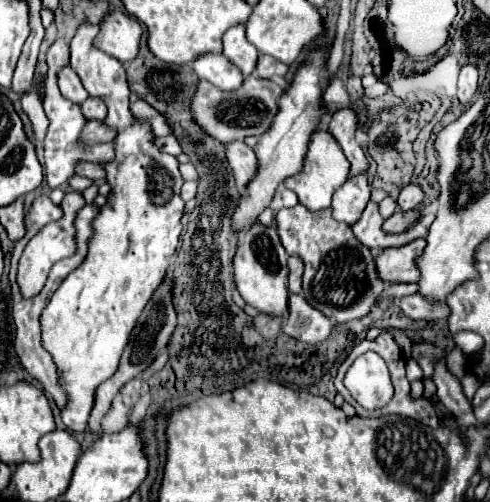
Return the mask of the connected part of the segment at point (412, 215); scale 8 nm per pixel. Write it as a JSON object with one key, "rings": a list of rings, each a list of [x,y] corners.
{"rings":[[[396,210],[388,220],[384,220],[382,228],[384,228],[384,232],[388,232],[388,234],[400,234],[400,232],[408,230],[418,216],[420,216],[420,210],[412,210],[412,212]]]}

